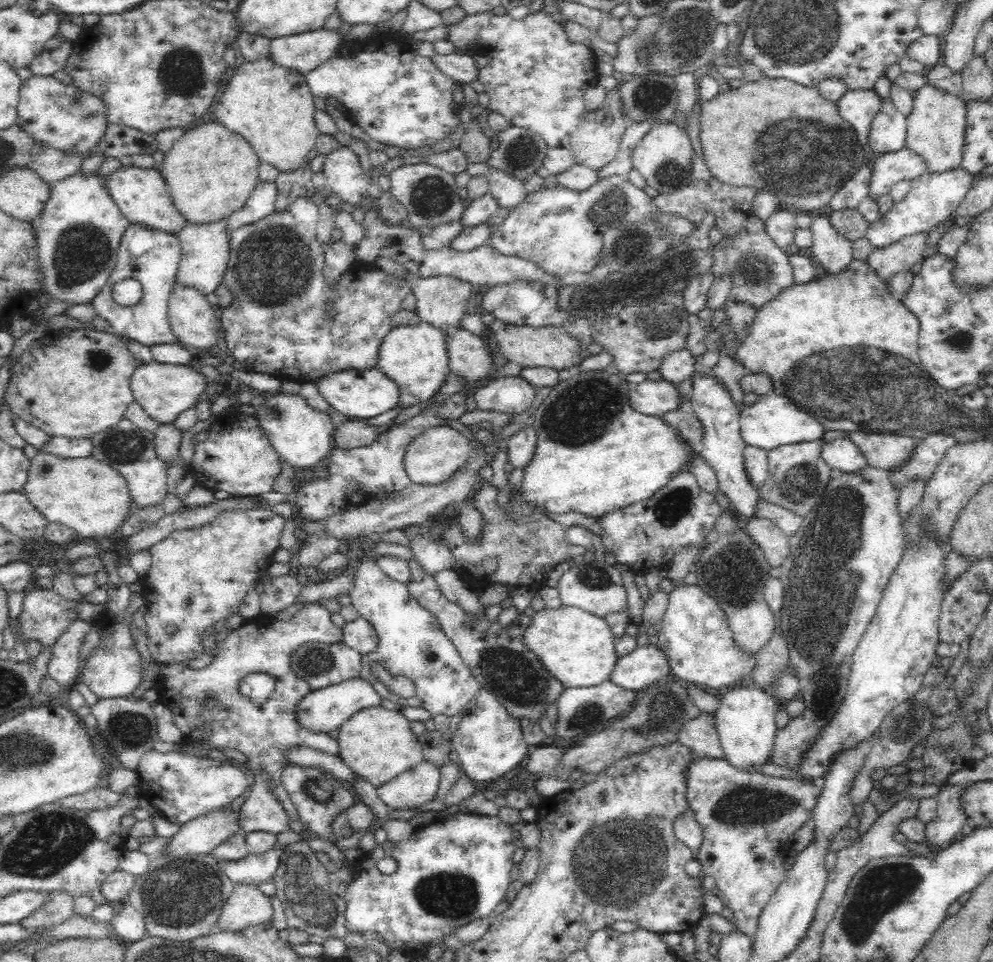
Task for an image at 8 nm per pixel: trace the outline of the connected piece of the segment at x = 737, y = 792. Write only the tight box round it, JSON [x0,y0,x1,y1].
[685,757,822,936]

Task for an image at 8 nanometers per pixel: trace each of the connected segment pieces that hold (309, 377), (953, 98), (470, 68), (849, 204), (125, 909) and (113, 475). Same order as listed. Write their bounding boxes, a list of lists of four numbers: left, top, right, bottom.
[[220,197,412,382],[906,82,966,173],[432,52,479,84],[830,165,872,211],[109,901,147,943],[22,450,132,541]]

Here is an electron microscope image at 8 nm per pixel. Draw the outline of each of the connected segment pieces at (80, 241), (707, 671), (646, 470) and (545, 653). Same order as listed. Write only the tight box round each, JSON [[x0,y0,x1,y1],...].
[[36,171,130,305],[657,584,756,689],[519,368,698,518],[524,605,618,688]]

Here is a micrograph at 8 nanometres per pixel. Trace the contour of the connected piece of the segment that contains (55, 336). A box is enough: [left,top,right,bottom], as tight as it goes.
[3,327,141,438]

